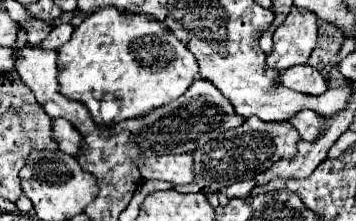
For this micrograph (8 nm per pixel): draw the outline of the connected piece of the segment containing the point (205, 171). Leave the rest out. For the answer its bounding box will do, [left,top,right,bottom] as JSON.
[187,116,297,192]

